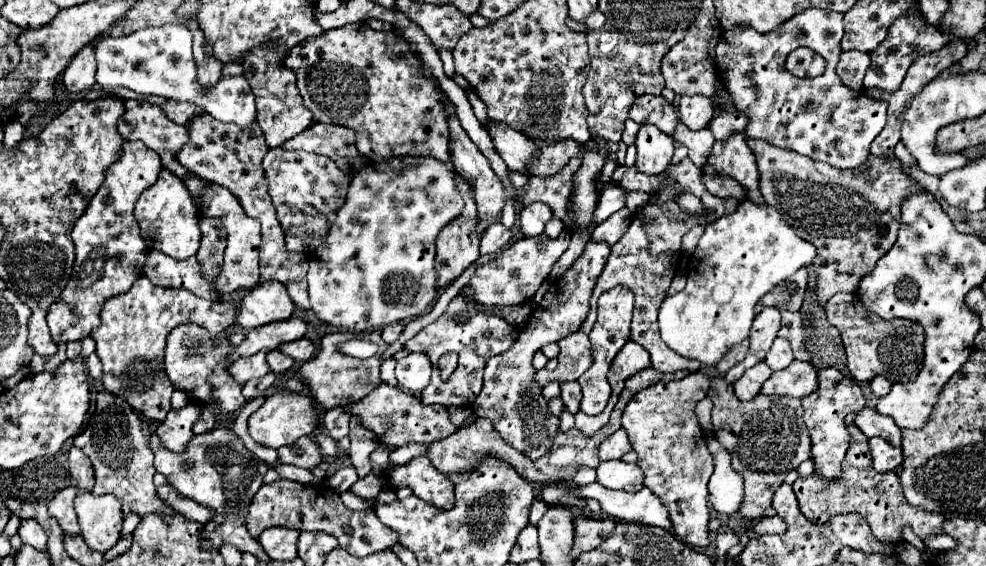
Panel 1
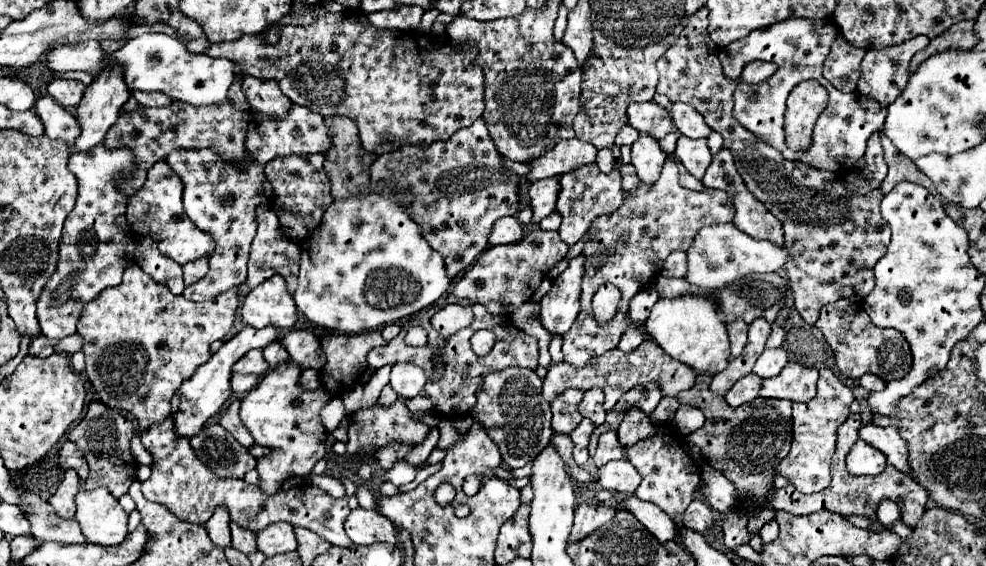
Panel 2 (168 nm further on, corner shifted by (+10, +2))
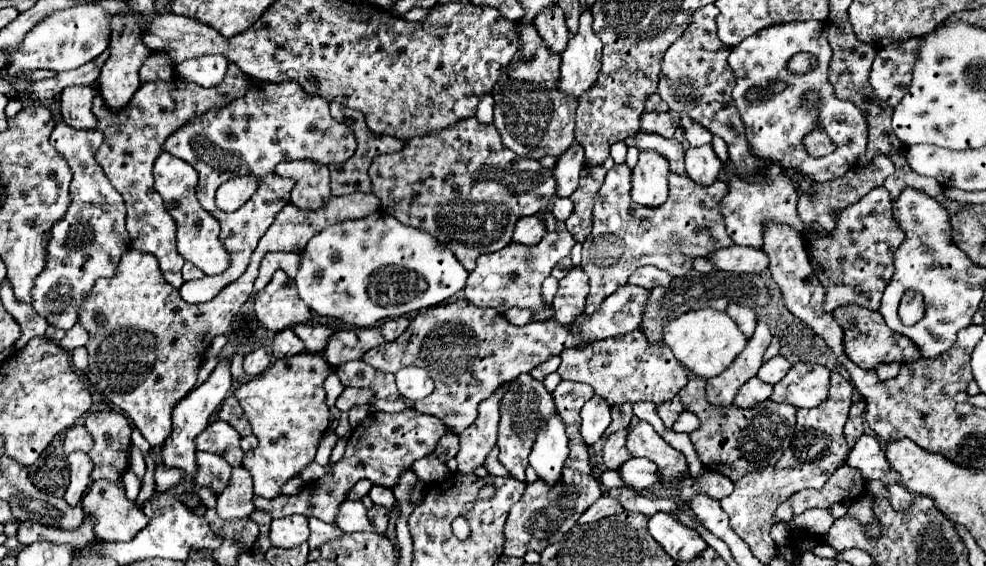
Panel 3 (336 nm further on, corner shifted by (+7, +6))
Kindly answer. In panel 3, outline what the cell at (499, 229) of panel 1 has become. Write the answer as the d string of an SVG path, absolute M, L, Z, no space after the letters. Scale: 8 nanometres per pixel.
M531 215L531 217L521 217L517 221L513 241L523 243L523 245L537 245L543 235L545 235L543 219L537 215Z

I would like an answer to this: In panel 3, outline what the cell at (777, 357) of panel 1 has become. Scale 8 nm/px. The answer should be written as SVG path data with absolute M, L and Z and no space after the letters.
M775 355L773 359L769 359L767 363L763 363L763 367L759 369L757 377L769 385L779 383L791 369L791 363L783 357L783 355Z

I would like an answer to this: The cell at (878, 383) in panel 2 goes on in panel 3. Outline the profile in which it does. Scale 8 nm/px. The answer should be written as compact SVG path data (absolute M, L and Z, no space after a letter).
M881 363L875 367L877 371L877 377L881 381L887 381L887 379L893 379L897 373L899 373L899 365L897 363Z

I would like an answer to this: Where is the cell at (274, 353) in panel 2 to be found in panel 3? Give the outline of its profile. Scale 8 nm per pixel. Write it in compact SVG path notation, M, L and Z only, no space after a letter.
M285 329L285 331L281 331L281 333L275 335L271 351L273 351L275 359L283 359L283 357L291 357L291 355L297 355L297 353L305 351L305 345L293 333L293 329Z

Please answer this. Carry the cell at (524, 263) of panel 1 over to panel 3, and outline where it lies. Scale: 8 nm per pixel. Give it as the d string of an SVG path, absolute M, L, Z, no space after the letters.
M547 231L539 245L529 247L521 243L509 243L507 247L495 253L485 253L477 259L477 267L467 279L463 297L477 307L493 307L499 313L511 307L529 309L533 321L547 321L553 317L553 305L547 305L543 301L541 283L551 275L553 265L557 265L557 261L561 261L571 253L573 245L575 239L567 231L557 231L557 233Z

